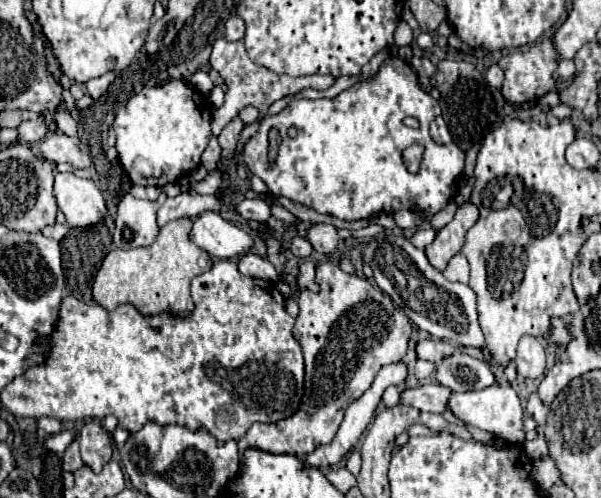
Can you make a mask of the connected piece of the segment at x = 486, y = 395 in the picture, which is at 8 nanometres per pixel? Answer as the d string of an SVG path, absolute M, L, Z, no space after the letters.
M496 364L492 365L492 371L496 376L496 383L488 389L482 391L468 391L468 393L452 393L452 401L450 401L450 411L464 423L474 425L478 429L484 429L492 435L496 435L498 439L504 439L508 443L522 443L526 439L526 431L524 431L524 423L522 423L522 405L520 399L516 395L516 391L512 389L510 383L502 381L504 368Z

